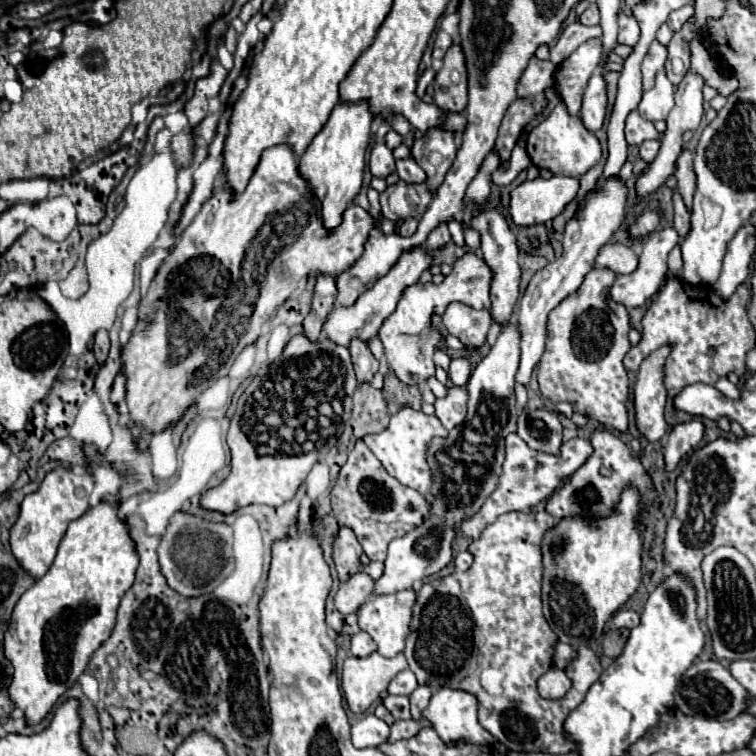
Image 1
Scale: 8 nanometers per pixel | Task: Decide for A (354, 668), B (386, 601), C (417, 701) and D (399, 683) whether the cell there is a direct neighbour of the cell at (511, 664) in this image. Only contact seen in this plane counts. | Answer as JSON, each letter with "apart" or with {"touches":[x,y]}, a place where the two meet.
{"A":{"touches":[406,659]},"B":{"touches":[410,620]},"C":{"touches":[427,686]},"D":{"touches":[414,675]}}

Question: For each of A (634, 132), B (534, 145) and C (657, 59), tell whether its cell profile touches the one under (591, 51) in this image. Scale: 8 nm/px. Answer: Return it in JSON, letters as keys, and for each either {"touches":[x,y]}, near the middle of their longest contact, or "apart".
{"A":"apart","B":{"touches":[568,111]},"C":"apart"}

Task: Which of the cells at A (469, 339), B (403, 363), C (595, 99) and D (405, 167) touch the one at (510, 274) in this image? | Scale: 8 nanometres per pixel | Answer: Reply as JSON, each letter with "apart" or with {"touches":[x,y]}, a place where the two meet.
{"A":{"touches":[490,315]},"B":{"touches":[490,282]},"C":"apart","D":"apart"}

